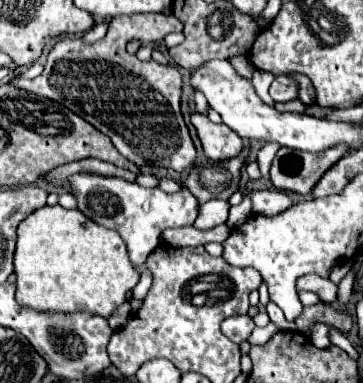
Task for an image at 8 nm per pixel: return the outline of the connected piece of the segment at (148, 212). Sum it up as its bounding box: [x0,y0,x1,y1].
[69,173,197,265]

